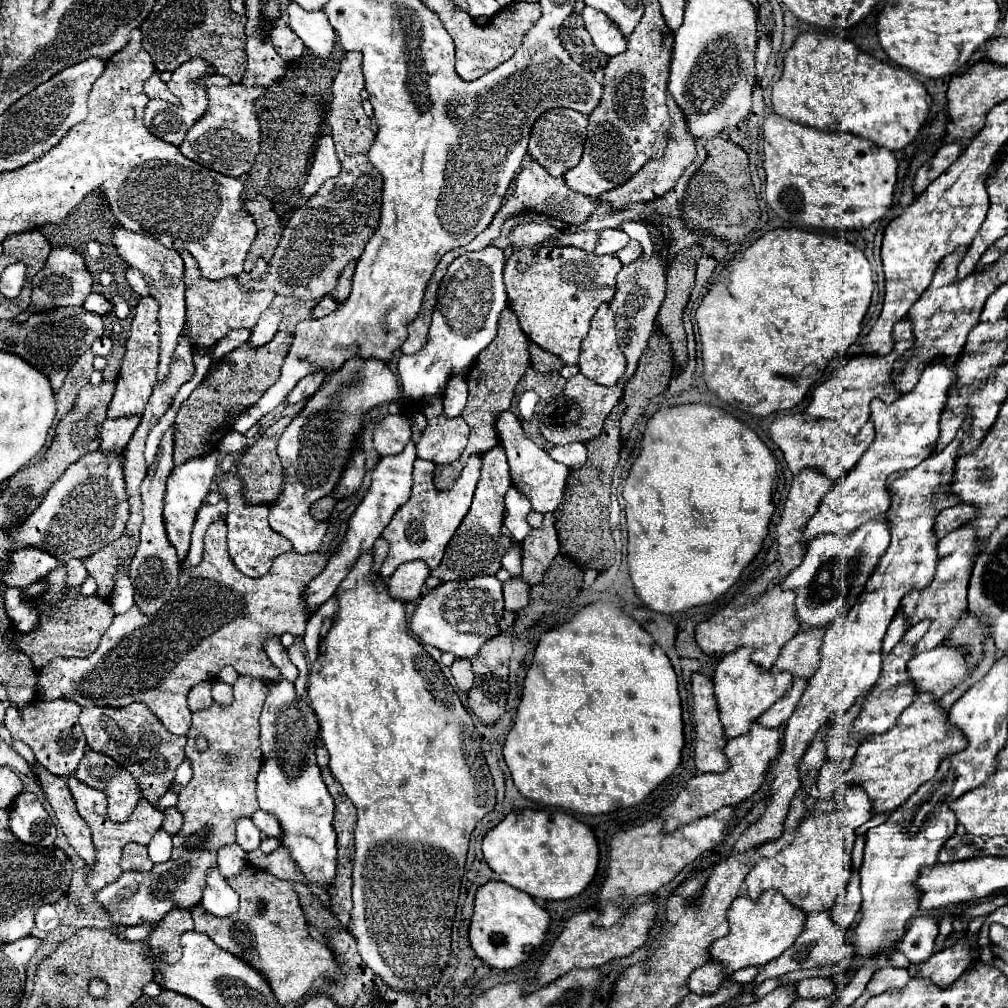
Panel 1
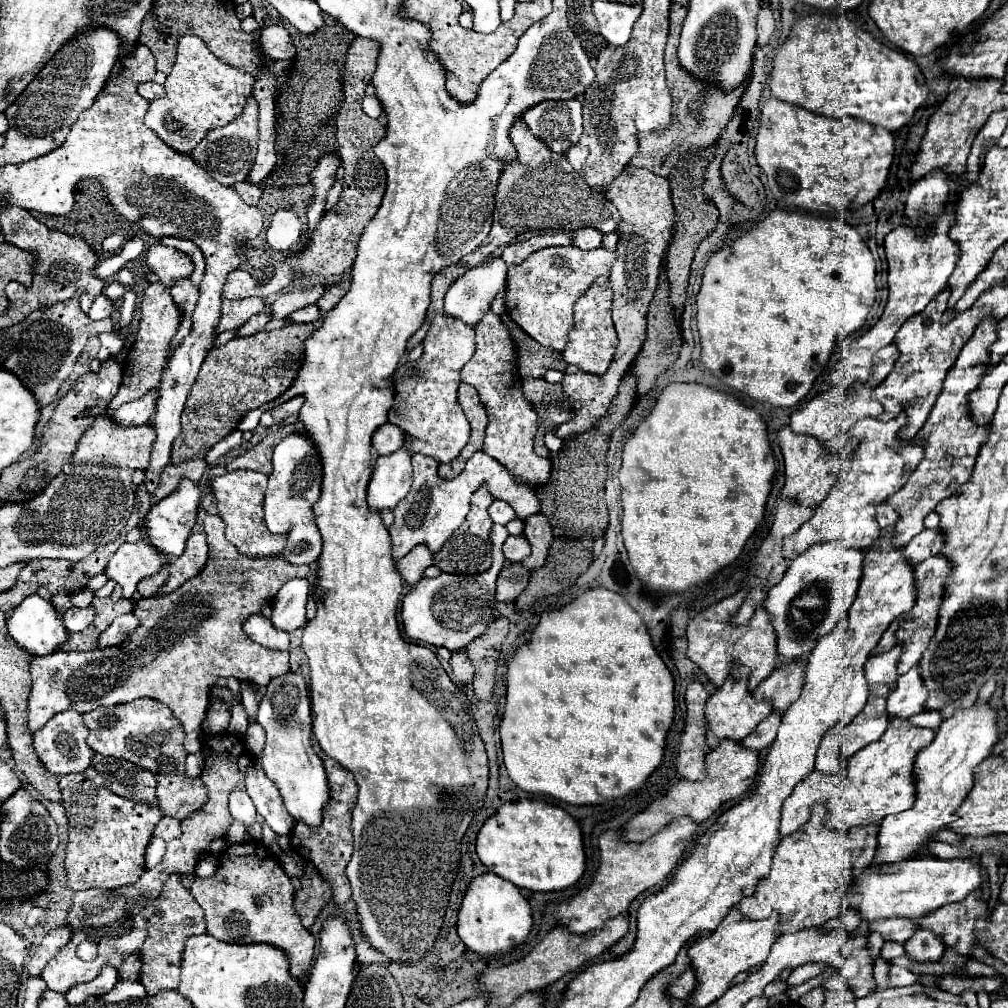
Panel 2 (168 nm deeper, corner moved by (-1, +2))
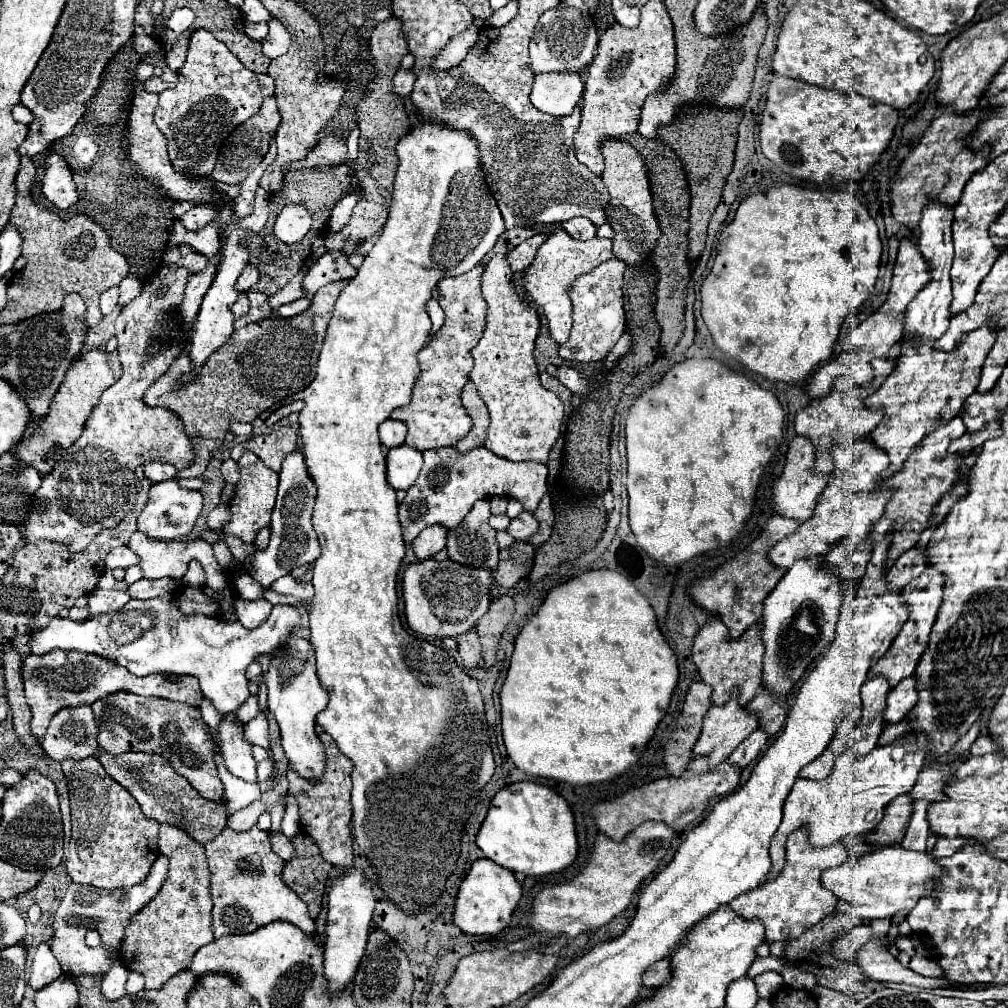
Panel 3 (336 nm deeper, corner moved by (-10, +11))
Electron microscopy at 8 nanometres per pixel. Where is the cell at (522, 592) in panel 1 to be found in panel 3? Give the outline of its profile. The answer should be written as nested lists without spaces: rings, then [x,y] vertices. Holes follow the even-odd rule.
[[[515,540],[509,548],[499,550],[499,566],[495,570],[495,582],[503,588],[515,586],[521,578],[529,576],[533,568],[535,548],[529,542]]]

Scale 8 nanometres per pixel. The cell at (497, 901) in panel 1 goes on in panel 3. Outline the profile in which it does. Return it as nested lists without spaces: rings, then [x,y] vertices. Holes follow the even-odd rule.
[[[479,858],[471,864],[465,880],[459,884],[453,908],[453,924],[467,934],[497,934],[511,922],[519,898],[521,884],[513,878],[513,872],[491,862],[489,858]]]

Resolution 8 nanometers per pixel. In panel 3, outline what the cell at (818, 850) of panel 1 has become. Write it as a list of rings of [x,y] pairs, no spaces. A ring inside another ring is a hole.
[[[799,828],[787,838],[787,858],[781,874],[771,884],[763,884],[753,892],[735,898],[729,908],[745,920],[761,920],[765,926],[765,942],[787,942],[815,926],[827,914],[835,912],[837,898],[821,886],[821,872],[845,862],[847,850],[843,842],[835,842],[829,848],[813,848],[807,842],[807,830]]]

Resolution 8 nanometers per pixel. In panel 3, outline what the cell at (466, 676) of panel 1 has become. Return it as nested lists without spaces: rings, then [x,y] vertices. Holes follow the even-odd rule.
[[[471,628],[465,634],[459,634],[455,640],[457,640],[457,652],[463,658],[463,664],[467,668],[477,668],[481,664],[481,644],[475,628]]]

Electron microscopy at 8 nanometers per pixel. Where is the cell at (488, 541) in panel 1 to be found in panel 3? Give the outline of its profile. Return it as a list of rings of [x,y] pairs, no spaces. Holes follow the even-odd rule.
[[[479,500],[471,508],[471,512],[463,518],[463,524],[449,530],[447,552],[449,552],[451,560],[465,564],[465,566],[473,566],[473,568],[487,568],[487,570],[497,568],[499,546],[497,546],[497,540],[495,540],[495,530],[489,526],[489,516],[491,516],[489,500]]]

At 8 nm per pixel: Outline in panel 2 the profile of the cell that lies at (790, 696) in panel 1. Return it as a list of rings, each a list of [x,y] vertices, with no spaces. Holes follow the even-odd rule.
[[[770,713],[764,721],[760,721],[758,723],[758,727],[742,741],[748,749],[758,749],[758,751],[762,751],[764,747],[768,747],[774,739],[776,739],[776,731],[778,731],[778,727],[780,727],[780,713],[776,715],[776,713]]]

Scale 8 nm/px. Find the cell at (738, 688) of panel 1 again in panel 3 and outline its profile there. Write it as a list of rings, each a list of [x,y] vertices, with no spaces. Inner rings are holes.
[[[737,698],[723,706],[711,706],[703,716],[703,732],[693,748],[695,756],[707,756],[709,768],[721,764],[751,732],[759,728],[755,714],[737,704]]]

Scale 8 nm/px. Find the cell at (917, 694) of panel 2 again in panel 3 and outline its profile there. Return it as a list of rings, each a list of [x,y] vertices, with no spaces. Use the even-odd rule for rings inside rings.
[[[915,676],[903,678],[895,688],[889,690],[887,696],[887,708],[883,714],[885,724],[897,724],[905,718],[905,714],[917,704],[919,694],[915,688]]]

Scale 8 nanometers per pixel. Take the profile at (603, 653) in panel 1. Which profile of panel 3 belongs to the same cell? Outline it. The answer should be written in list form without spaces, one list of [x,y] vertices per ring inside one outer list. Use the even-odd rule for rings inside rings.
[[[607,568],[587,570],[587,572],[567,580],[565,584],[553,586],[549,590],[543,606],[539,608],[539,612],[521,628],[521,632],[515,638],[515,648],[513,648],[513,656],[509,662],[509,670],[507,670],[507,676],[505,676],[501,692],[499,692],[501,728],[503,728],[503,740],[505,740],[507,754],[519,770],[523,770],[531,776],[553,778],[553,780],[569,782],[573,786],[611,780],[611,778],[623,774],[633,764],[637,764],[639,752],[645,750],[647,742],[655,734],[657,724],[661,722],[661,718],[667,712],[673,688],[677,684],[677,676],[679,676],[677,658],[675,658],[673,650],[669,648],[667,640],[663,638],[663,634],[659,632],[655,612],[653,612],[651,604],[647,602],[647,598],[621,572],[611,572]]]

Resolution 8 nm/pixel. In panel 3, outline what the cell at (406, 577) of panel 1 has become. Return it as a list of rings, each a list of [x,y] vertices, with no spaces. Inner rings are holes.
[[[427,526],[415,540],[413,540],[413,552],[417,554],[419,560],[431,558],[439,550],[445,548],[447,542],[447,528],[443,526]]]

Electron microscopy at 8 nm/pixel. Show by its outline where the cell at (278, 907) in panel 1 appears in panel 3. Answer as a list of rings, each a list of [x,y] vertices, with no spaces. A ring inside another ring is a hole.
[[[257,826],[247,832],[225,828],[215,840],[205,844],[205,850],[211,872],[211,928],[215,940],[229,934],[249,934],[275,920],[291,922],[309,936],[315,934],[315,922],[307,912],[307,904],[281,880],[285,862],[271,850],[267,832]]]

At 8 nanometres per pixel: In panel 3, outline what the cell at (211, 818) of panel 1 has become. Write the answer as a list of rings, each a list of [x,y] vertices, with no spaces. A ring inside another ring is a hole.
[[[159,856],[149,872],[149,876],[131,888],[119,888],[119,890],[97,890],[93,886],[77,884],[71,882],[67,888],[59,908],[53,912],[53,936],[49,940],[51,952],[59,960],[63,972],[67,976],[79,976],[79,974],[107,974],[113,962],[119,962],[119,946],[123,942],[123,932],[125,926],[129,924],[131,916],[139,912],[145,904],[149,904],[159,888],[163,886],[167,878],[167,866],[169,860],[165,856]],[[87,930],[97,930],[101,934],[101,946],[99,948],[89,948],[85,944],[85,934]],[[107,948],[113,948],[115,956],[111,958]]]

